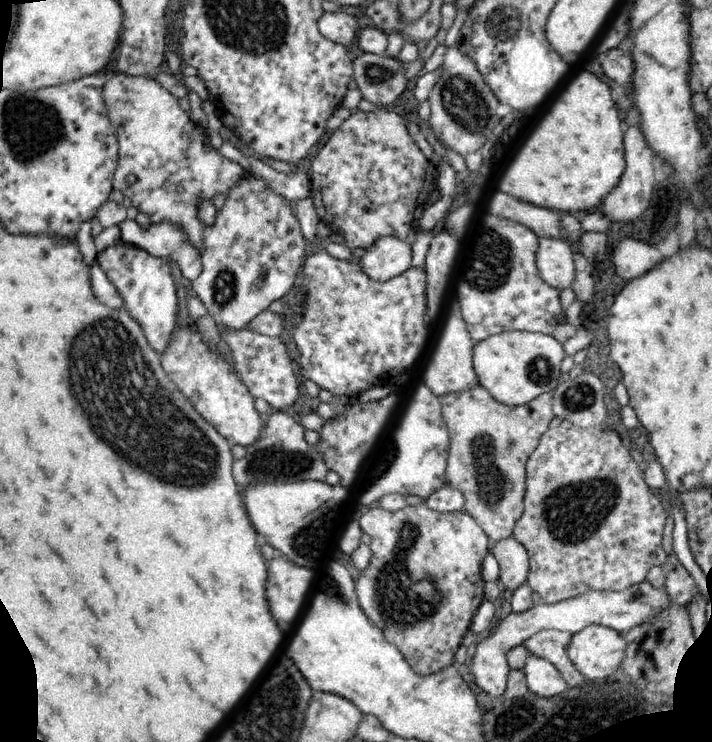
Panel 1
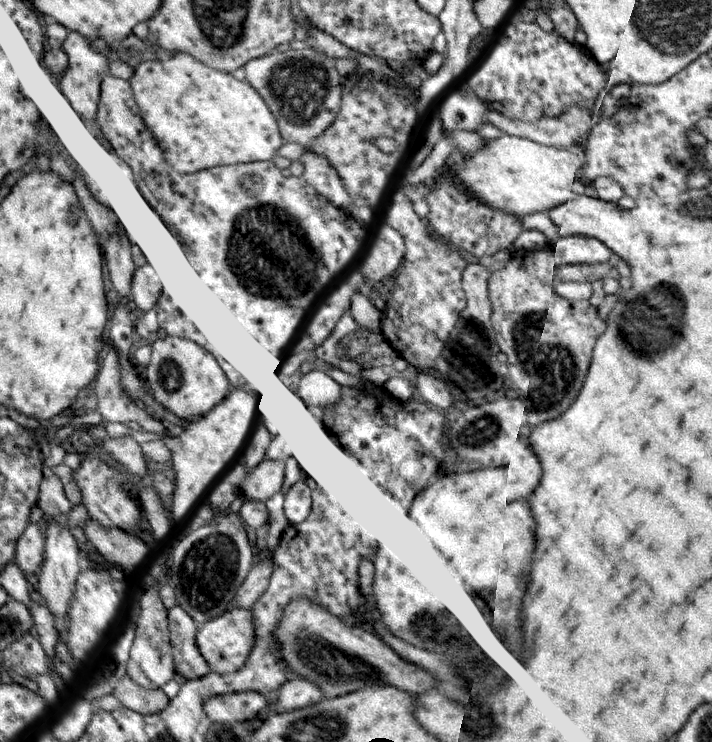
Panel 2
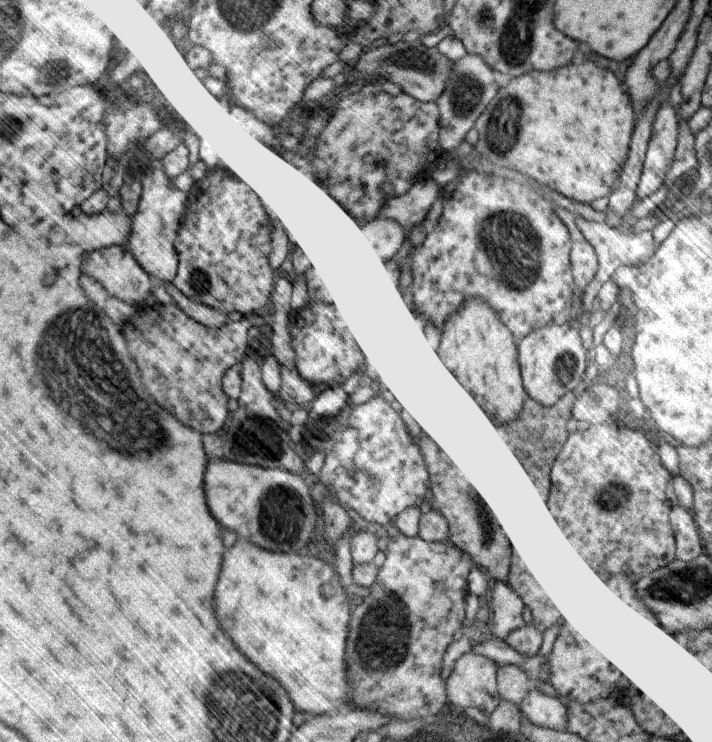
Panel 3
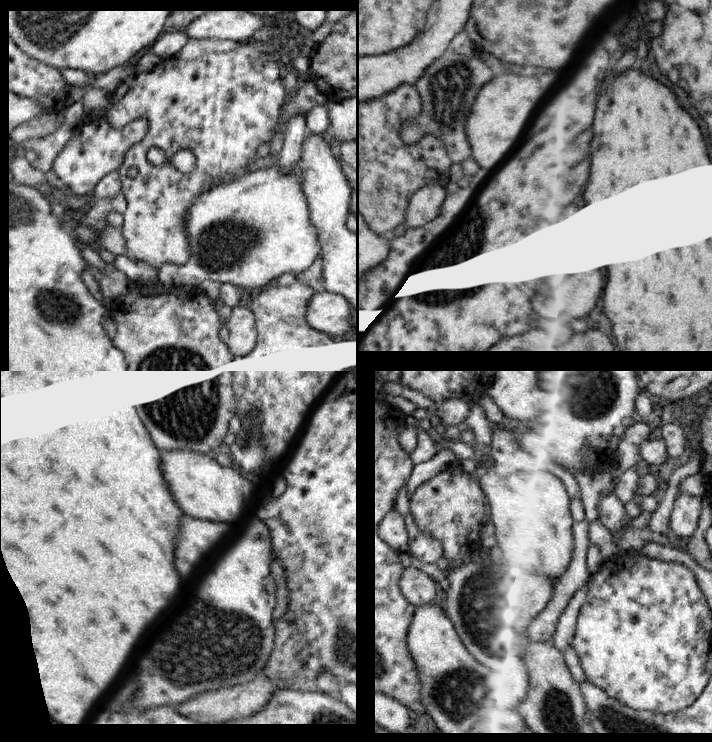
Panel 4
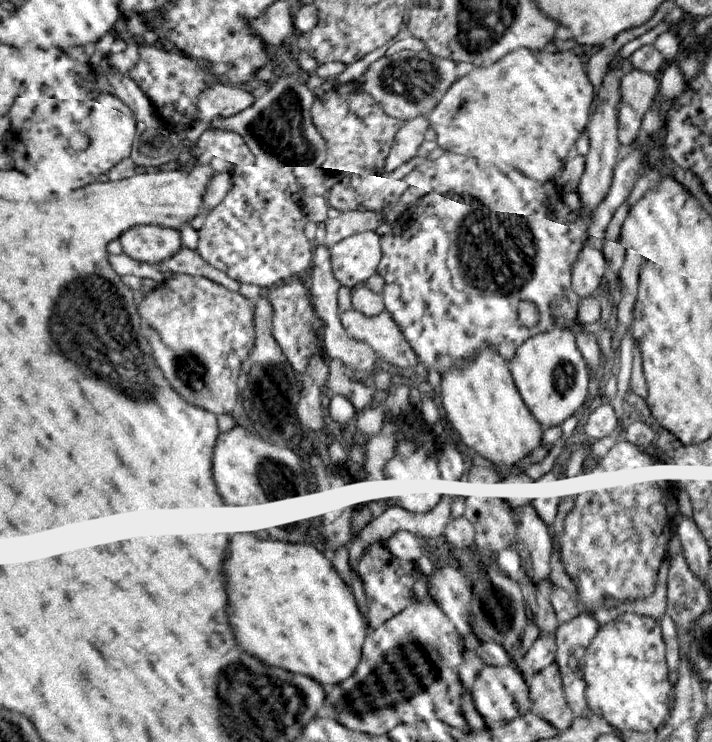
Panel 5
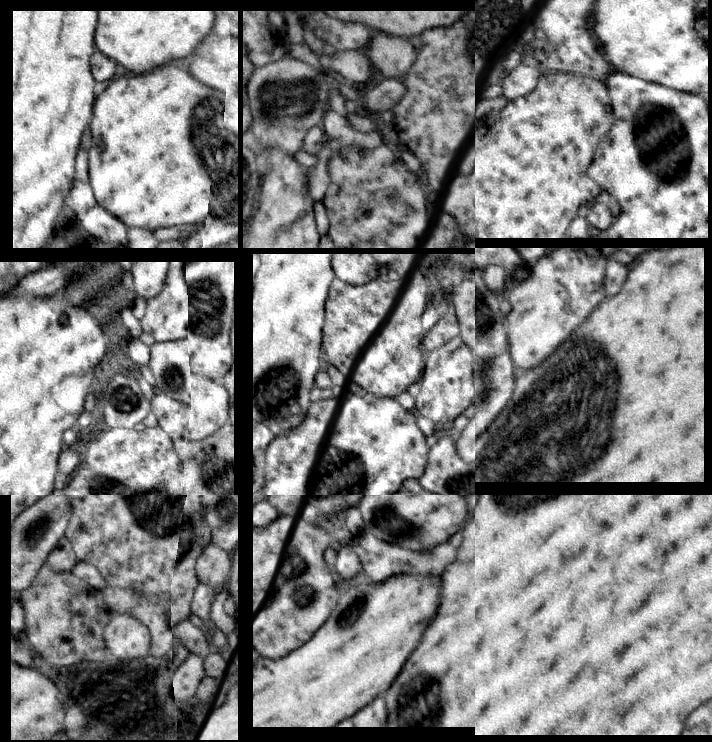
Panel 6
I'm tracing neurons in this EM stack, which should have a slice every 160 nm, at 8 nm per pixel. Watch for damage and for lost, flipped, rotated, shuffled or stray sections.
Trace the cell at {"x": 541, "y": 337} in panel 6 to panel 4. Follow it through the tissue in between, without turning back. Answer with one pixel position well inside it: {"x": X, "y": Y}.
{"x": 223, "y": 106}

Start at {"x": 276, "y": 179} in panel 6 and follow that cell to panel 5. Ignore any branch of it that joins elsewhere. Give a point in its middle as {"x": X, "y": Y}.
{"x": 484, "y": 409}

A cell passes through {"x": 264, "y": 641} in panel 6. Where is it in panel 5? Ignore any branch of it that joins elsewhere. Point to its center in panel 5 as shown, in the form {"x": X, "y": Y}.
{"x": 409, "y": 672}

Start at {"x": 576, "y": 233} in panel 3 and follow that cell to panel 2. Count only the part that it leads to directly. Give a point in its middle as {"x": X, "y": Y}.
{"x": 147, "y": 288}

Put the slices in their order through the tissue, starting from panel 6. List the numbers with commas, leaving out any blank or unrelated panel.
6, 1, 3, 5, 2, 4

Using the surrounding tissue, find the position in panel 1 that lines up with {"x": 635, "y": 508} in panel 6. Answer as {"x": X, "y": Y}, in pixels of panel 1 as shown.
{"x": 76, "y": 506}

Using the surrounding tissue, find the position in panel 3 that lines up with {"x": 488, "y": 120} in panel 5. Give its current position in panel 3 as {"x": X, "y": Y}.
{"x": 527, "y": 130}

